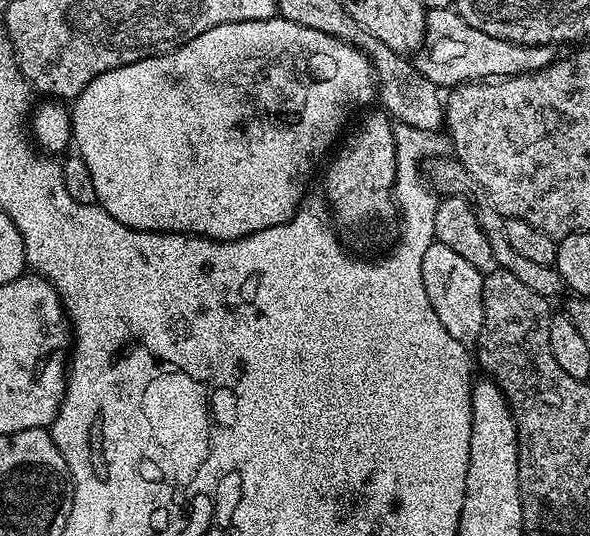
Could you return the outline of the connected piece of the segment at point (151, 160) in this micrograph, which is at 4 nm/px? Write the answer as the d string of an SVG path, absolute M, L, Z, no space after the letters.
M275 18L236 22L212 26L212 30L204 30L204 34L181 44L172 52L149 56L92 78L92 82L88 82L88 86L84 86L82 93L72 101L69 109L70 135L77 155L81 156L84 166L88 166L88 174L92 174L98 207L112 214L116 222L145 232L182 232L186 236L204 236L208 240L239 240L253 232L268 230L268 226L280 226L300 211L304 204L302 195L318 164L314 156L320 155L322 148L329 146L330 140L339 139L340 133L347 127L346 119L353 114L358 103L366 104L375 96L374 68L361 48L345 44L340 38L320 34L320 30L308 30L308 26L300 26L291 20Z

